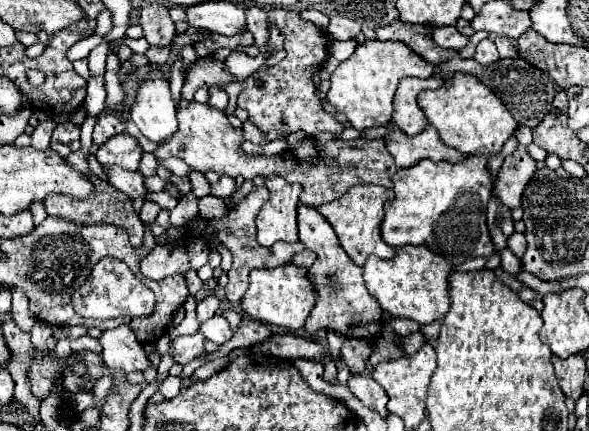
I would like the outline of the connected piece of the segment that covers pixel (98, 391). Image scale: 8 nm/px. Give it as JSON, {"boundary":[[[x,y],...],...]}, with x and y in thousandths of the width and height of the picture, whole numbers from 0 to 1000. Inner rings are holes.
{"boundary":[[[185,868],[177,870],[158,898],[158,916],[165,928],[177,926],[192,896],[192,877]]]}

